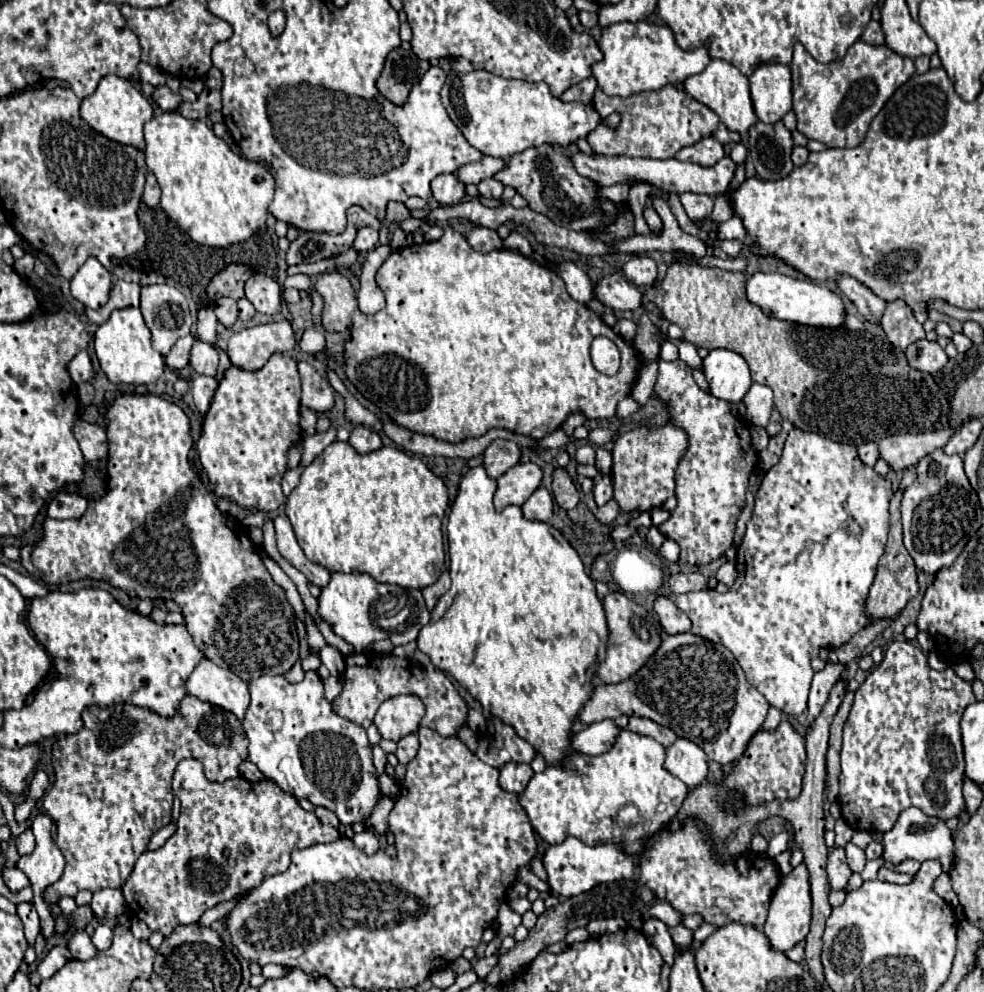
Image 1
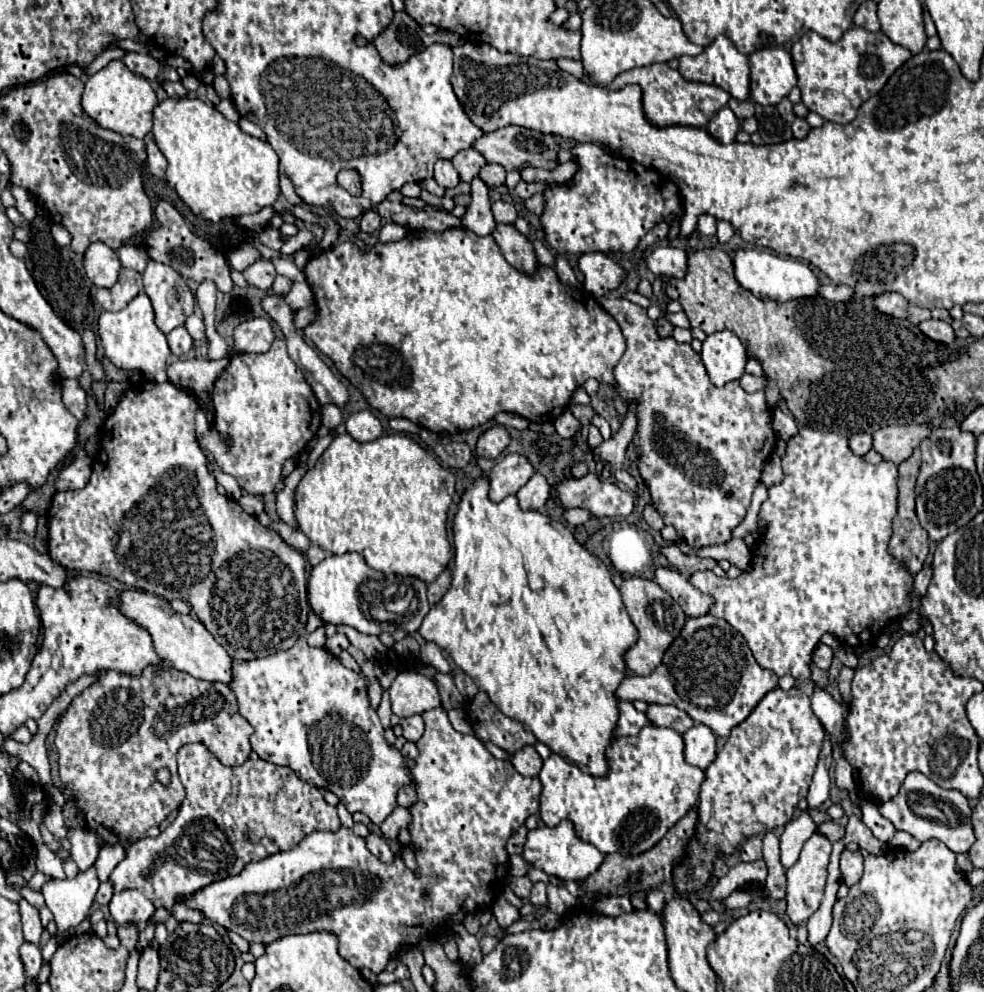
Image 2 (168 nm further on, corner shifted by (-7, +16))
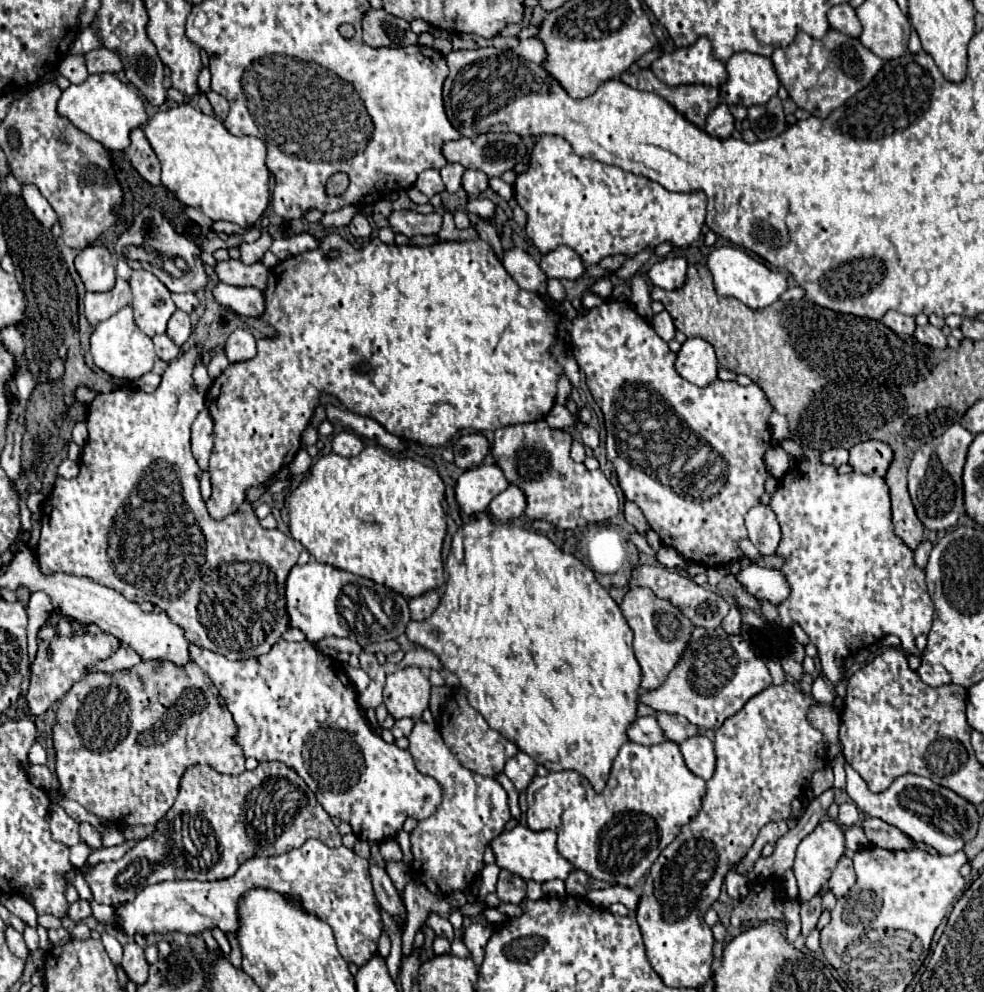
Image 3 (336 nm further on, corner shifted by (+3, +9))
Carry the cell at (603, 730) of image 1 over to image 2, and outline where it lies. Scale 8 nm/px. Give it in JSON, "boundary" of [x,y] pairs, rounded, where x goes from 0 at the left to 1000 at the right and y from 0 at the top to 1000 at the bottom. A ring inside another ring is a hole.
{"boundary":[[[630,708],[630,724],[626,732],[626,742],[646,742],[654,732],[663,730],[654,718],[648,718],[642,708]]]}

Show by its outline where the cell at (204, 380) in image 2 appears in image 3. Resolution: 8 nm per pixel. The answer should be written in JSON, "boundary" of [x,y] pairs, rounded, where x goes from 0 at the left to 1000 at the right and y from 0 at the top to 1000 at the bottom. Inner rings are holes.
{"boundary":[[[220,356],[220,358],[215,358],[215,362],[211,366],[211,378],[215,382],[220,382],[230,370],[232,370],[232,362],[228,360],[228,356]]]}

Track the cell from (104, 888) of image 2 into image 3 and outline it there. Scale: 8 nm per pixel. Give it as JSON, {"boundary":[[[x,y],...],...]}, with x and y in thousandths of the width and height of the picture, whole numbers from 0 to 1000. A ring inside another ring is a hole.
{"boundary":[[[79,906],[79,908],[73,910],[71,916],[69,916],[69,924],[71,924],[73,928],[83,928],[83,926],[87,926],[87,924],[91,924],[91,922],[93,922],[91,910],[85,908],[85,906]]]}

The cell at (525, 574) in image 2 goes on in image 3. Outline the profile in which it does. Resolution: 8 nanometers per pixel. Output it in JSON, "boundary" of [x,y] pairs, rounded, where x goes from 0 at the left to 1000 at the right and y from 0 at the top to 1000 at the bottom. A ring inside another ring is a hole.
{"boundary":[[[490,517],[484,523],[465,531],[465,535],[459,541],[459,553],[457,553],[457,561],[452,567],[452,576],[454,579],[453,591],[451,600],[447,604],[447,610],[435,624],[415,628],[415,634],[413,634],[415,644],[427,652],[441,656],[441,660],[449,666],[451,674],[459,676],[467,684],[467,691],[474,695],[476,709],[494,725],[494,729],[500,735],[508,737],[514,745],[524,749],[528,757],[537,759],[547,771],[553,771],[557,777],[569,777],[569,775],[571,777],[573,775],[587,777],[589,781],[593,781],[600,787],[600,791],[608,799],[612,799],[612,795],[616,793],[616,785],[620,781],[622,765],[628,761],[628,755],[636,747],[636,745],[632,745],[632,741],[636,739],[640,725],[646,725],[648,695],[650,695],[650,684],[652,684],[650,670],[642,658],[642,636],[640,636],[634,620],[630,618],[630,612],[626,610],[626,606],[606,586],[602,574],[593,572],[591,566],[585,564],[583,559],[569,555],[555,539],[541,535],[541,533],[537,535],[526,529],[506,529],[504,531],[498,517],[496,519]],[[453,648],[463,650],[463,654],[465,654],[463,660],[451,658]]]}

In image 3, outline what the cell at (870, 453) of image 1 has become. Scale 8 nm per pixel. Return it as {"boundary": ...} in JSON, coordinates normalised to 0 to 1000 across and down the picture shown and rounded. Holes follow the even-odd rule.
{"boundary":[[[852,451],[852,453],[843,453],[843,455],[835,457],[835,465],[854,471],[856,467],[862,467],[862,453],[856,453],[856,451]]]}

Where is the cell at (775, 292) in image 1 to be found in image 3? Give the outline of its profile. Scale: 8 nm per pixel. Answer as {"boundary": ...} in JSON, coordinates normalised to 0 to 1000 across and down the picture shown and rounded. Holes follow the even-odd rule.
{"boundary":[[[732,249],[726,251],[720,259],[717,269],[722,271],[726,279],[726,289],[730,297],[734,299],[748,299],[762,311],[776,311],[793,301],[793,297],[801,291],[801,279],[795,273],[783,271],[770,261],[762,259],[756,251],[752,249]]]}

